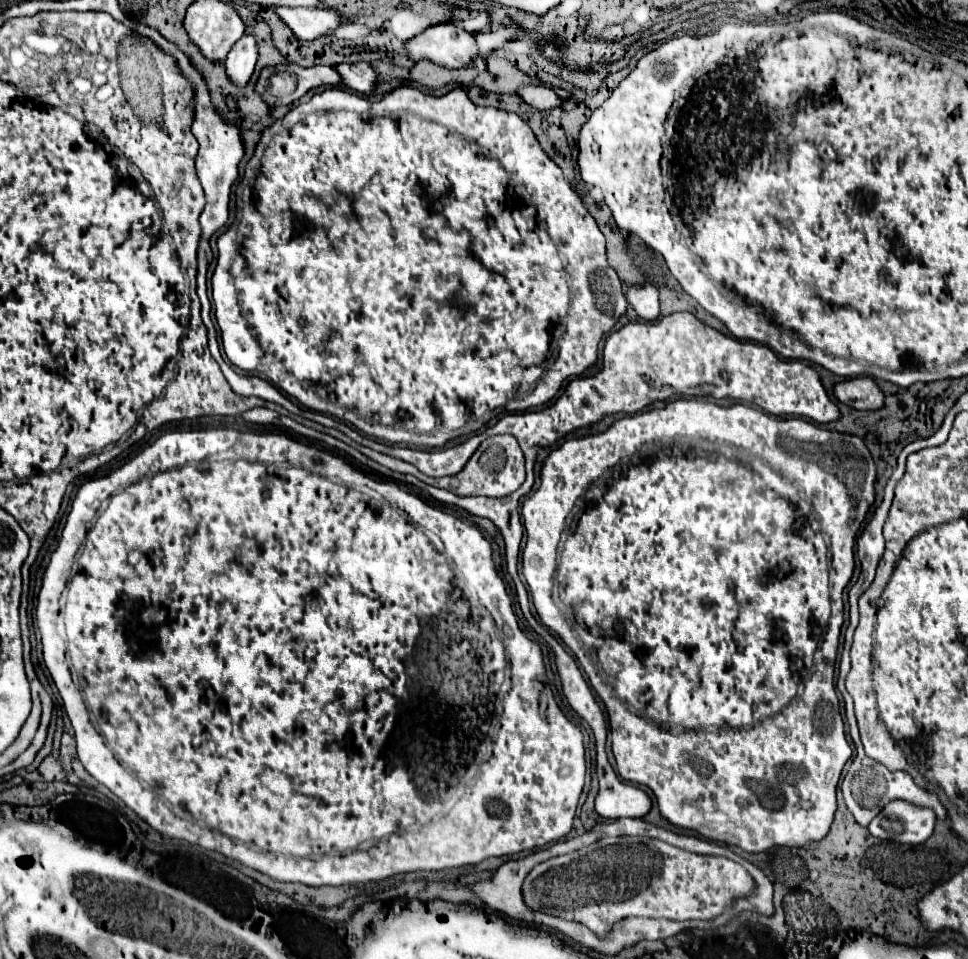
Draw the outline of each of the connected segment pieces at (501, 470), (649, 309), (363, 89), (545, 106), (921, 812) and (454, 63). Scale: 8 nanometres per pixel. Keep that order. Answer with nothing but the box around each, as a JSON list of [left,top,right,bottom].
[[354,436,524,498],[626,284,660,322],[334,62,376,94],[518,86,562,112],[868,802,936,844],[404,22,478,68]]

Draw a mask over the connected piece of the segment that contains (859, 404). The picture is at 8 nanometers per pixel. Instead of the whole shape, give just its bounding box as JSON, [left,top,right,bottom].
[834,378,884,410]

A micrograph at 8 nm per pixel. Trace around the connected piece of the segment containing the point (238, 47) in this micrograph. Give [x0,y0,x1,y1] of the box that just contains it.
[226,36,256,88]

